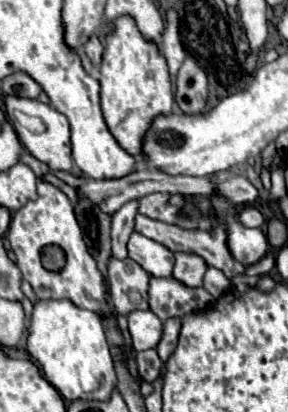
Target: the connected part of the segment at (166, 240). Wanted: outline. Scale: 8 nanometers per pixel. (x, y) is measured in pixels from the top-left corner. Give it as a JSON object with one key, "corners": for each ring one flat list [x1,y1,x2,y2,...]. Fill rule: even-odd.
{"corners":[[138,214,136,216,136,232,144,234,146,238,152,238,156,240,158,244,164,244,168,250,172,252,188,252,188,254,196,254,200,256,208,266,214,266,218,270,222,270,226,274,226,278,230,280,232,276,238,276,242,274,242,264,236,262,232,256,230,256,230,250,226,246,226,224,222,220,214,220,214,236,204,232,204,230,180,230,180,226,174,226,174,224,164,224,162,220,152,220,148,216,142,216]]}

